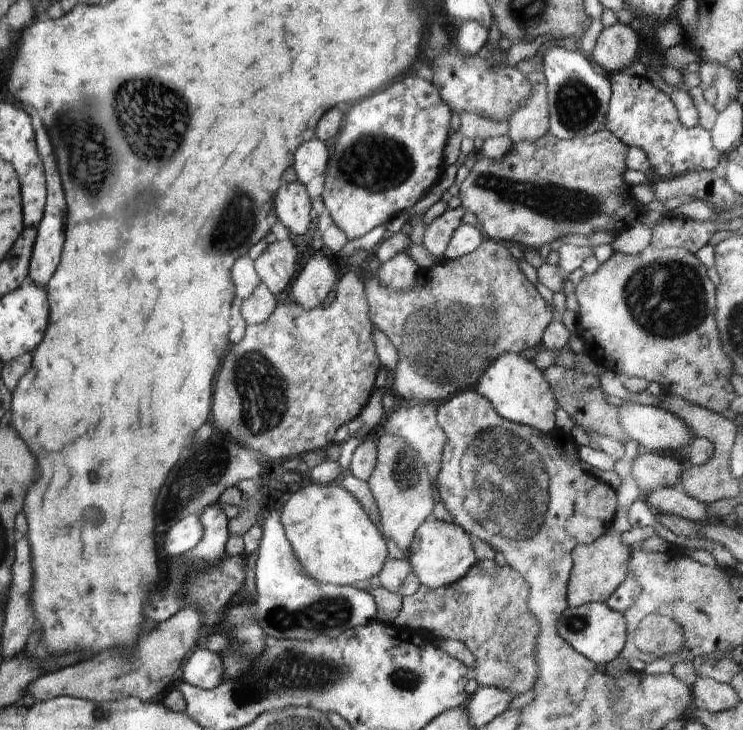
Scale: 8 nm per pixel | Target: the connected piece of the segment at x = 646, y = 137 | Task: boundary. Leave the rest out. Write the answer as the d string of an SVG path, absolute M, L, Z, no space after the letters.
M620 71L608 75L611 97L604 128L626 146L642 149L651 164L651 177L665 179L685 175L690 171L714 170L725 156L713 145L711 132L700 124L685 127L680 122L676 105L670 97L657 89L647 77Z

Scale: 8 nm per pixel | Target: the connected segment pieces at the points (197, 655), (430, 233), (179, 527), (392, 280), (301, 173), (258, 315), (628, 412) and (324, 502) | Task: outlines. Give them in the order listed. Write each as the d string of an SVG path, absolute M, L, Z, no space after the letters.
M196 649L184 664L182 678L192 686L201 689L216 688L225 680L220 655L208 649Z
M462 206L455 209L448 208L425 228L423 245L435 258L434 263L444 260L444 251L454 231L460 226L464 211L465 208Z
M188 515L181 518L164 536L164 552L172 558L182 556L201 541L203 533L200 517Z
M404 252L381 263L377 277L380 284L390 288L390 290L410 293L417 284L416 273L419 268L414 260Z
M310 140L310 142L304 142L298 150L296 150L296 162L294 162L294 168L296 168L296 174L298 174L298 180L306 185L310 180L322 176L327 171L327 164L330 158L328 149L324 142L320 140Z
M261 282L254 292L242 301L241 315L248 325L262 324L276 310L276 305L276 298Z
M624 401L619 408L619 423L622 430L628 434L628 438L642 444L651 451L682 450L693 440L691 428L674 413L660 407L640 405L630 401Z
M311 482L309 486L291 493L290 499L281 506L280 520L286 538L303 568L320 582L354 586L361 580L368 580L379 574L388 558L384 534L370 520L366 511L359 505L358 499L342 485Z

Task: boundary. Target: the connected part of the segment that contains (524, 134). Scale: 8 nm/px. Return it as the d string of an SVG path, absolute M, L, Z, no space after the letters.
M543 71L526 74L533 93L526 104L515 110L508 120L507 135L515 145L520 141L535 143L549 132L549 106L547 103L547 82Z

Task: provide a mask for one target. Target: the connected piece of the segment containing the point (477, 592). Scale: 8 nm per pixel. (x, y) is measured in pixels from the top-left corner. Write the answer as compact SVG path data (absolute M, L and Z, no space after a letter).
M495 559L476 561L465 577L454 584L431 589L420 585L414 594L403 597L402 610L394 620L395 626L413 629L430 630L438 639L456 639L462 641L476 657L476 666L472 668L480 687L496 687L508 691L513 698L534 688L539 675L539 664L535 649L539 637L538 618L529 611L527 598L529 584L524 577L509 564L499 567Z

